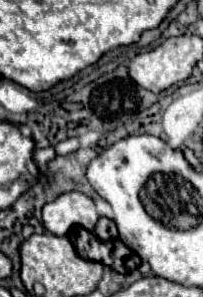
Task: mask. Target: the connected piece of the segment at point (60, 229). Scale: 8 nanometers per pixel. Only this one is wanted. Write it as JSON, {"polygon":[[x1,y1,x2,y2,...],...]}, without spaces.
{"polygon":[[64,192,42,208,44,228,56,236,68,234,68,230,74,226,94,230,96,222,98,214,94,202,82,192]]}

